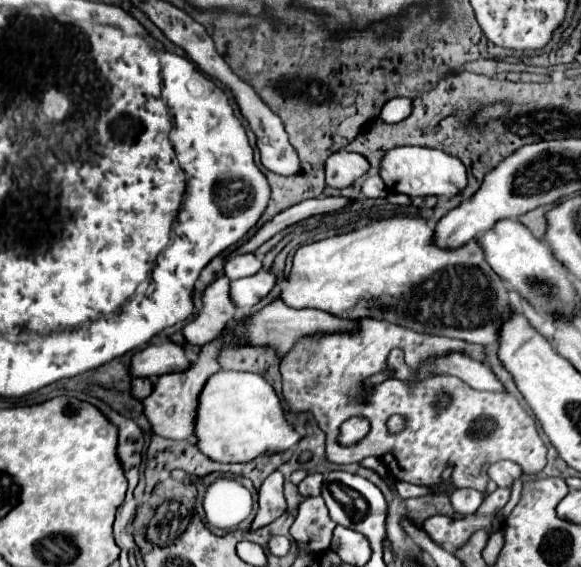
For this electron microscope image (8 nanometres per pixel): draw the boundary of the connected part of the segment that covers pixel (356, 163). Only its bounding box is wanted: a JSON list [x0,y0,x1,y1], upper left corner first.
[325,150,369,188]

